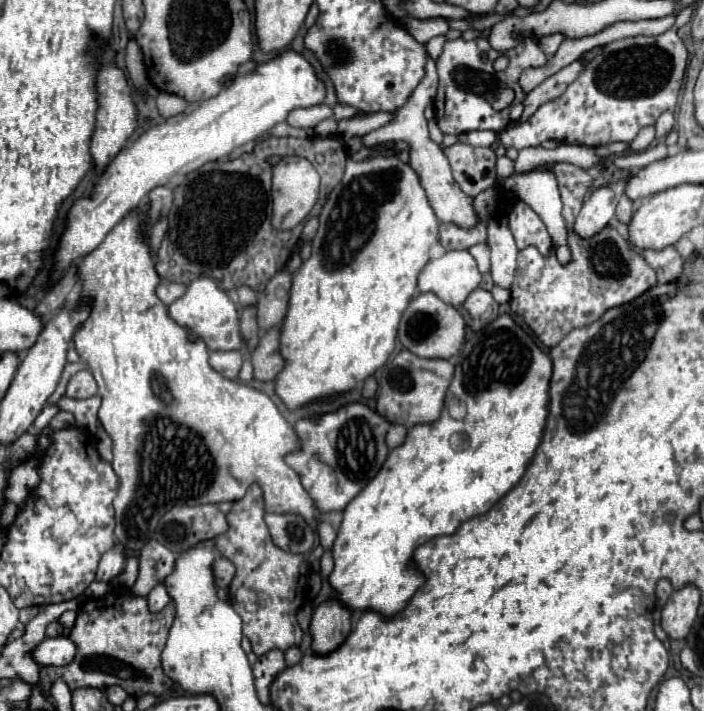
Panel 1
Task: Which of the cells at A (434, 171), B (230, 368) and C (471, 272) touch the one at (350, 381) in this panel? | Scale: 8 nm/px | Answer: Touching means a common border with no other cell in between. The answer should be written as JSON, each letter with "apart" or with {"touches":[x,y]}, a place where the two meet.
{"A":{"touches":[424,192]},"B":"apart","C":{"touches":[419,274]}}

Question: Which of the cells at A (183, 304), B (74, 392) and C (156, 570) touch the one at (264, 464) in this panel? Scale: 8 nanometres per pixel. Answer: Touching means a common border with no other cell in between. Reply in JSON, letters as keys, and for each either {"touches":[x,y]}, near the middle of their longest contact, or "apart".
{"A":{"touches":[188,328]},"B":{"touches":[94,379]},"C":{"touches":[144,544]}}

